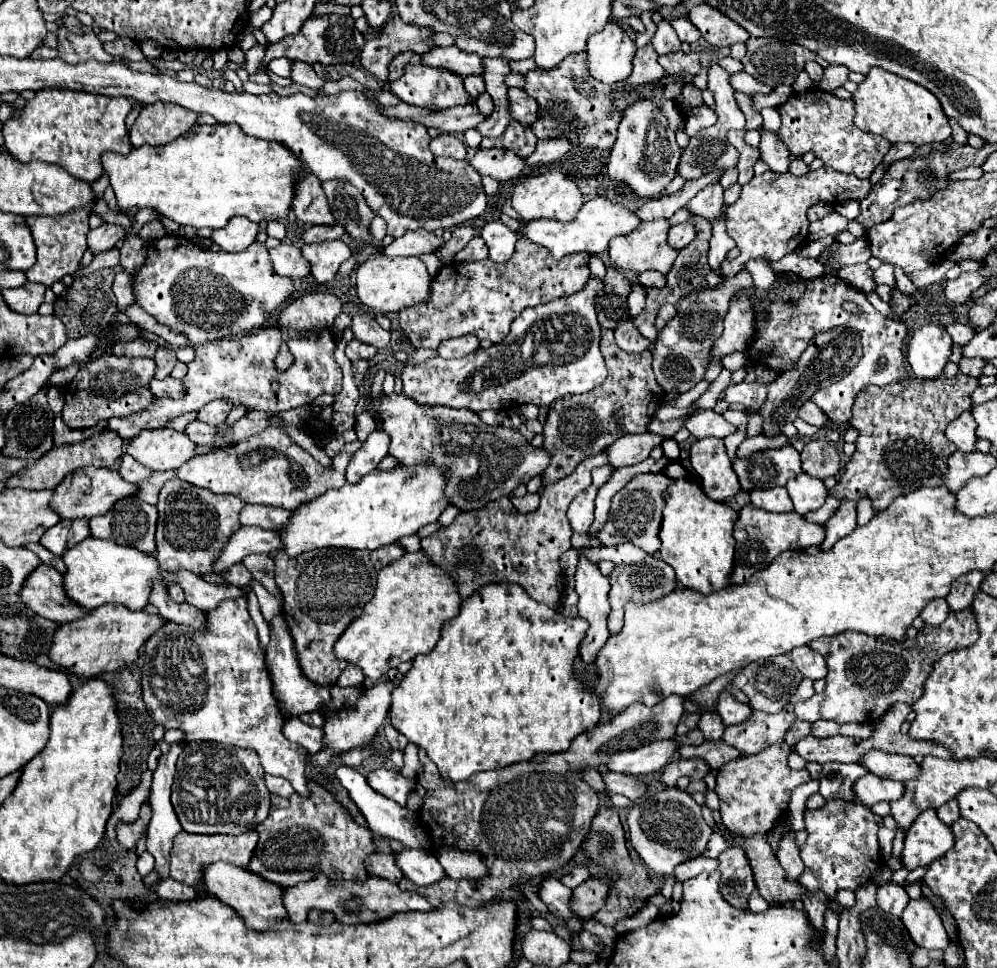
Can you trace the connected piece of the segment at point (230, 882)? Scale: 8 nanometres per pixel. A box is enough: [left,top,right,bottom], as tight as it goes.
[200,861,288,931]

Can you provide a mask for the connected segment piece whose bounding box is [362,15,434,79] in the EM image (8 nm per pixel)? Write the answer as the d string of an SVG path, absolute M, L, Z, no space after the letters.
M394 15L388 21L388 27L382 27L378 37L364 43L362 67L378 79L388 79L390 61L404 51L412 51L416 55L430 51L434 47L432 35L432 29L428 31L420 25L406 25L400 15Z

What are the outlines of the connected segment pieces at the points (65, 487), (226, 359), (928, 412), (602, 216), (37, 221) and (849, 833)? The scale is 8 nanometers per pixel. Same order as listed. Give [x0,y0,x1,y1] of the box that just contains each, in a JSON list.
[[52,467,136,519],[108,327,342,439],[828,373,978,509],[518,197,640,259],[26,209,90,289],[800,799,882,899]]

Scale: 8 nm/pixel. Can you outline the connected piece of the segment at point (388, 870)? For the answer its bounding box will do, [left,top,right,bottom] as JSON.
[366,851,402,883]

